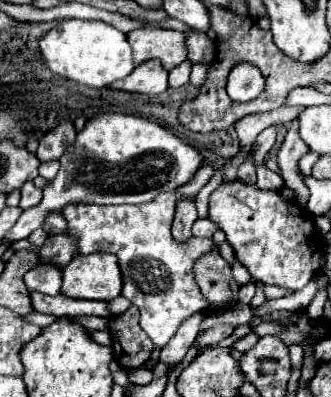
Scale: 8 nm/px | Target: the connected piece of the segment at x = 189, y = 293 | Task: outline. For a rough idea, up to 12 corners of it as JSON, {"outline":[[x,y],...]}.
{"outline":[[214,168],[140,206],[68,204],[78,254],[110,252],[122,296],[164,346],[208,310],[192,266],[212,238],[176,242],[176,198]]}

